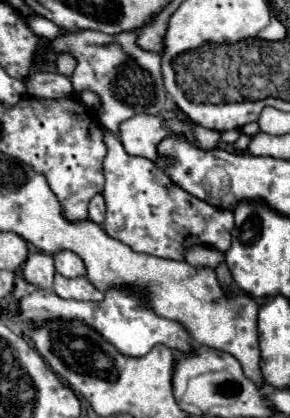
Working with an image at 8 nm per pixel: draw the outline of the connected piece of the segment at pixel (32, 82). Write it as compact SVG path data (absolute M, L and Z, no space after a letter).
M33 72L25 78L25 88L31 98L39 100L57 100L71 96L71 80L57 72Z

